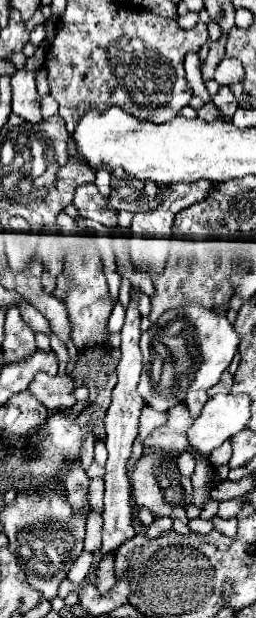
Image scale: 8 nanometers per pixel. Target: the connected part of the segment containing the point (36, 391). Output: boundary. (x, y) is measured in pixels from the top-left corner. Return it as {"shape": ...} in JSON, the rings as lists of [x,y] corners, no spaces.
{"shape":[[[37,373],[37,377],[27,387],[37,401],[41,401],[49,411],[59,407],[73,407],[75,397],[71,395],[71,389],[75,387],[73,379],[69,375],[55,375],[49,377],[47,373]]]}

